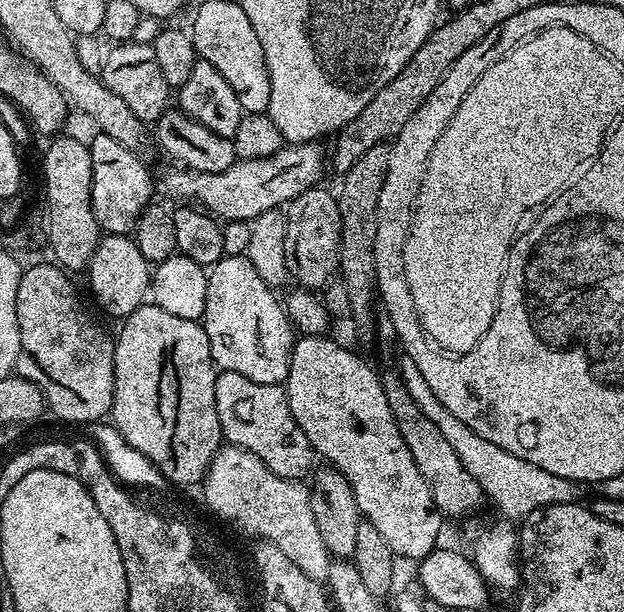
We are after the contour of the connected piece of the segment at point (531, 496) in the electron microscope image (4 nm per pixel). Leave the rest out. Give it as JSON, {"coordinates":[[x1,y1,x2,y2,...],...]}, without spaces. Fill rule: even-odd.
{"coordinates":[[469,431,464,435,466,437,462,441,456,442,461,462,477,467,481,461,481,469,474,468,473,477,485,492,488,504,493,504,505,516,502,518,517,523,531,515,531,511,545,509,548,505,568,505,578,500,578,482,551,475,551,471,543,471,543,467,535,467,535,463,527,463,527,459,519,459,519,455,511,455,511,451,491,443,478,433]]}

